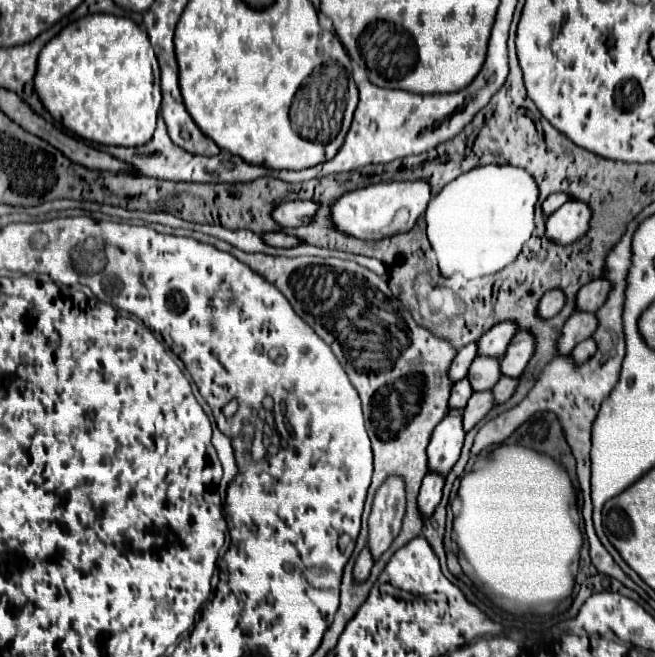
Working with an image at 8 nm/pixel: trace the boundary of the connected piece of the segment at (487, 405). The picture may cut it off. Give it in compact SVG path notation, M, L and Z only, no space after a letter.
M490 390L472 394L464 408L464 416L462 416L464 432L470 432L490 410L492 410L492 392Z

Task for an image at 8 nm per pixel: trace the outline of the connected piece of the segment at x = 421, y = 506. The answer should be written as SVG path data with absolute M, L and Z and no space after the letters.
M426 474L420 494L418 494L418 510L422 518L430 518L434 514L440 498L442 498L442 488L444 488L444 478L438 474Z

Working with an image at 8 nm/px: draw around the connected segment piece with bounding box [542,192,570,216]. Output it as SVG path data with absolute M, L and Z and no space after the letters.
M556 192L556 194L550 194L544 202L542 202L542 214L544 216L550 216L554 210L558 210L564 202L568 202L570 196L568 194L562 194L562 192Z

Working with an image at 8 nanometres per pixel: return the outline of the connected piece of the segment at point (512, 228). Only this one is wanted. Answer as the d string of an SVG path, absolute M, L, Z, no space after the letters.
M488 164L474 168L446 188L436 194L426 208L426 224L428 224L428 240L438 256L438 268L442 274L460 272L464 278L472 280L478 276L494 274L504 266L512 264L516 256L522 252L522 246L528 242L534 230L534 208L538 202L538 186L530 174L522 168L514 166L498 166Z

